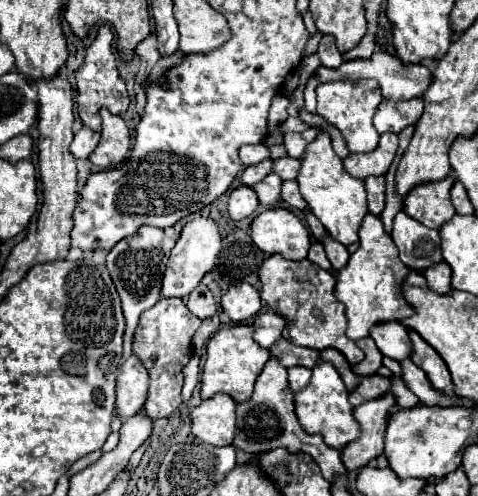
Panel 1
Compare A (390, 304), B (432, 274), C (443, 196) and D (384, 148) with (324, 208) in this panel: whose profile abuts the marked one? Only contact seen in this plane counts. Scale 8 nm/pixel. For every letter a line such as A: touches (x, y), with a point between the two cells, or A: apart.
A: touches (361, 226)
B: apart
C: apart
D: touches (349, 173)

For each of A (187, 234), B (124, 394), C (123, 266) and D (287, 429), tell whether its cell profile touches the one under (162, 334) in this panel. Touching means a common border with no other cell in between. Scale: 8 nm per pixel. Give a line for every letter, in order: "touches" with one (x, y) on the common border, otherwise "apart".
A: touches (174, 297)
B: touches (148, 377)
C: touches (137, 324)
D: apart

